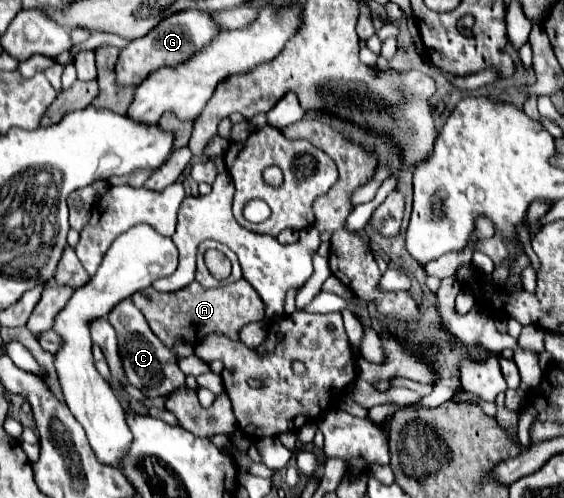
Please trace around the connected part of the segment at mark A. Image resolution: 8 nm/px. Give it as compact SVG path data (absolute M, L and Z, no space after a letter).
M197 280L177 292L157 292L155 288L139 290L131 296L133 304L143 312L153 334L169 348L175 350L175 342L201 344L211 334L223 334L231 340L239 340L239 330L251 322L263 320L263 302L247 280L231 282L225 288L203 288Z

